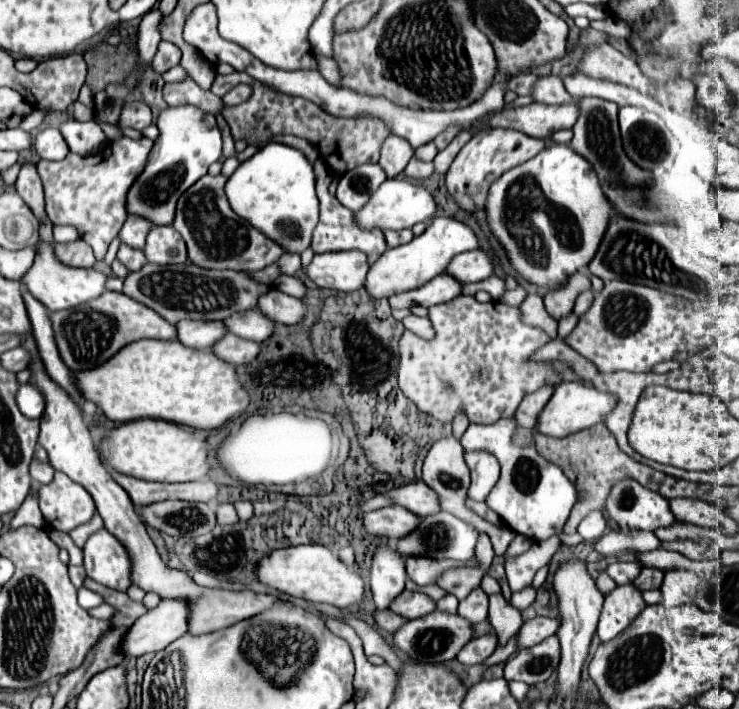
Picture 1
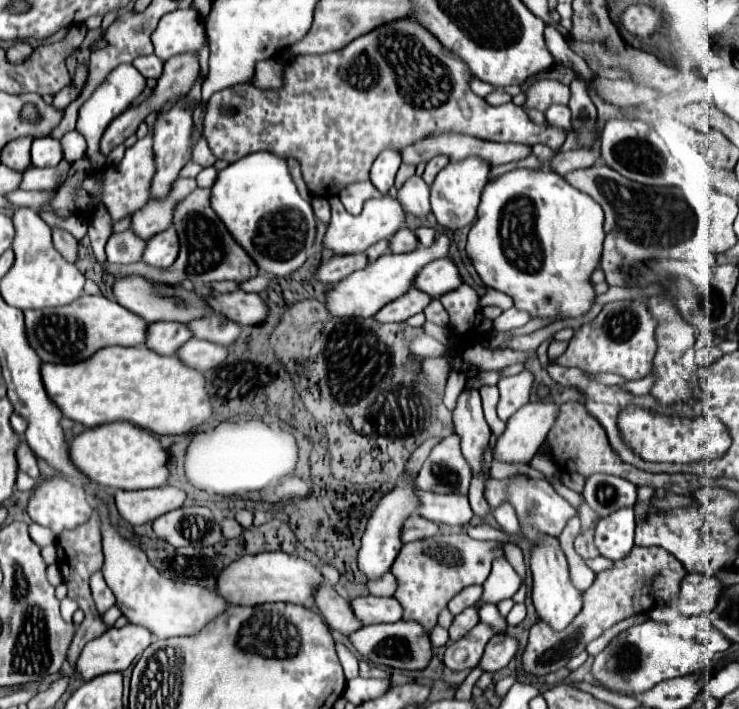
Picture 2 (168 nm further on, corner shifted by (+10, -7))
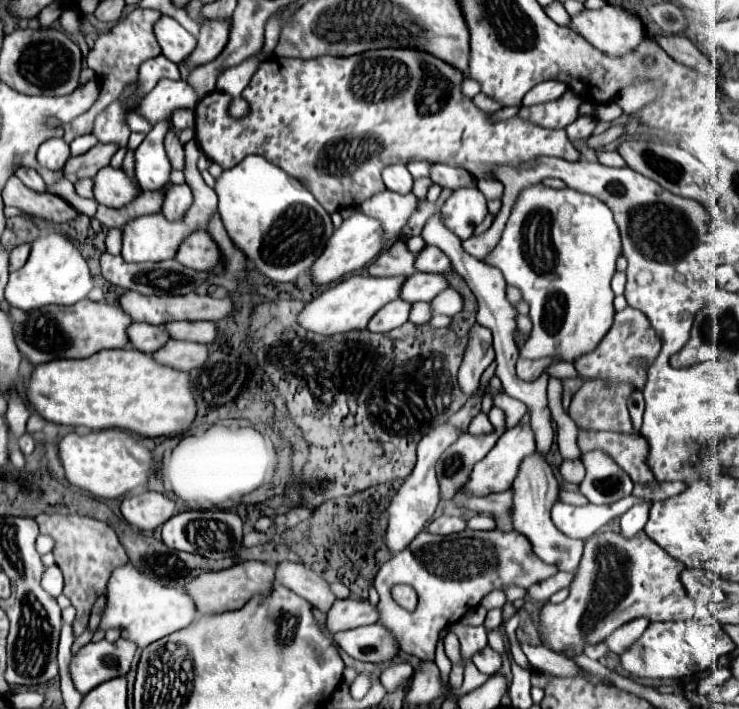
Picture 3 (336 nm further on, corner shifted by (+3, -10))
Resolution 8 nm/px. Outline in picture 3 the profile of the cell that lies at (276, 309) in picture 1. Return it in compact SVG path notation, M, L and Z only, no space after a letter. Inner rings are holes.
M125 292L119 296L119 306L123 312L131 316L133 322L147 322L147 324L167 324L173 320L219 320L227 318L233 310L233 304L229 298L215 300L211 296L197 296L197 294L185 294L185 296L143 296L139 292Z

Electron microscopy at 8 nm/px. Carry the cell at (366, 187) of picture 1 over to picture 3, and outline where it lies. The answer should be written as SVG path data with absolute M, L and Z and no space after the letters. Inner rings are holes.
M385 190L385 192L369 198L367 202L363 202L359 206L359 210L365 216L381 222L383 240L389 242L389 240L395 240L401 236L403 226L409 222L411 214L417 210L417 206L419 206L419 200L415 194L401 196L397 192Z

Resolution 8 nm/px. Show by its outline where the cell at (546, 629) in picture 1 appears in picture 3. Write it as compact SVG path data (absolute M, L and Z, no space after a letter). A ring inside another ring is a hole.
M485 646L481 652L477 652L473 656L473 664L479 668L479 672L483 672L487 676L491 676L491 674L495 674L495 672L501 670L501 660L503 660L501 654L497 654L495 650L491 650L489 646Z

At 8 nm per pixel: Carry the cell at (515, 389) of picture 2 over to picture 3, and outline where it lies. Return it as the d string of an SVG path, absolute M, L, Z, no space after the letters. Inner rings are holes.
M539 358L539 360L523 360L517 362L517 376L521 380L535 380L541 376L541 372L551 366L551 358Z

